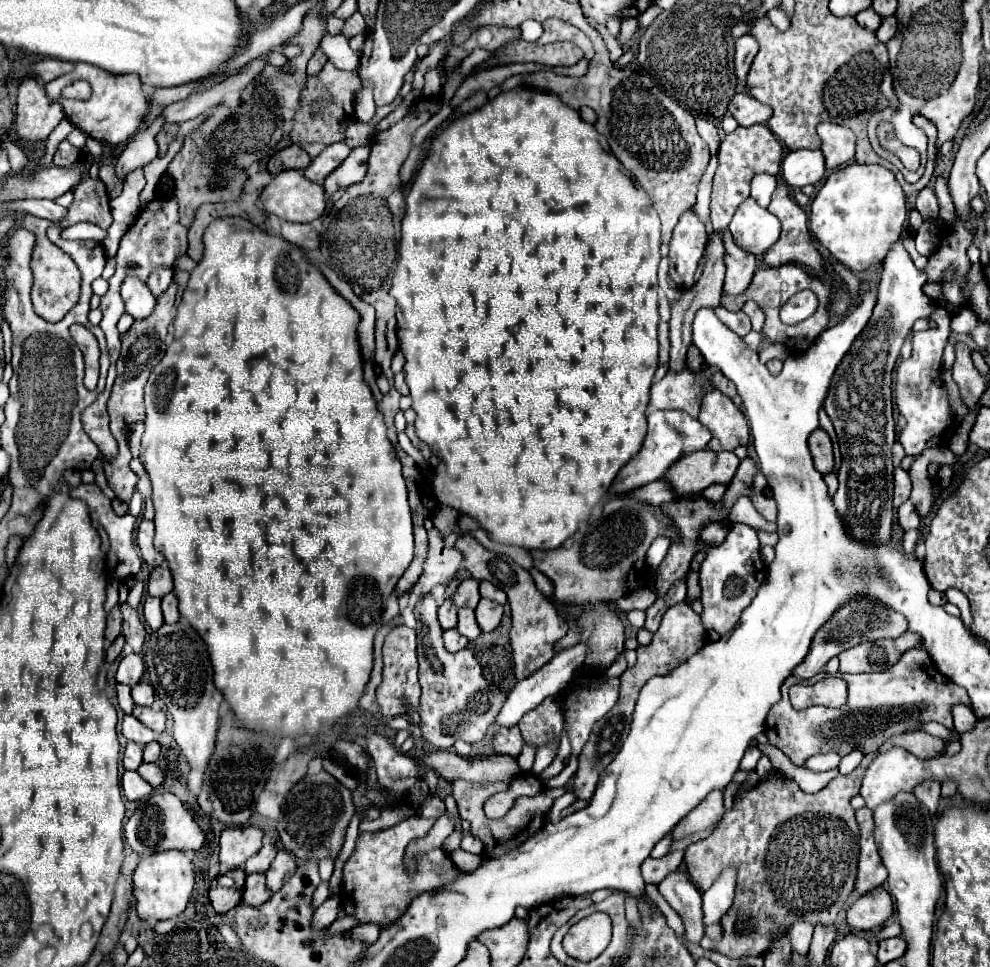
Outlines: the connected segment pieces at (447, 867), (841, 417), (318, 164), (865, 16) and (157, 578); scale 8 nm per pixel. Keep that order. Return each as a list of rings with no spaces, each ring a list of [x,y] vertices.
[[[412,816],[382,832],[360,832],[356,848],[348,858],[348,862],[344,864],[344,882],[352,886],[352,904],[354,904],[352,914],[360,924],[374,922],[384,930],[408,910],[414,896],[424,894],[424,888],[442,888],[446,884],[452,884],[456,878],[464,874],[452,864],[452,860],[442,848],[436,848],[420,856],[418,870],[414,874],[406,874],[404,852],[408,842],[424,836],[432,828],[432,824],[434,824],[432,818],[428,820]]]
[[[897,241],[896,244],[892,244],[892,250],[882,262],[882,280],[878,286],[878,304],[874,306],[874,314],[868,320],[868,326],[862,330],[862,334],[850,346],[848,354],[838,364],[836,374],[832,376],[828,396],[824,400],[824,408],[834,424],[838,444],[840,444],[840,454],[842,454],[842,466],[838,470],[840,488],[834,494],[834,502],[836,502],[836,508],[840,510],[840,516],[844,518],[844,524],[848,526],[848,532],[860,540],[866,540],[866,542],[876,542],[876,544],[890,542],[890,530],[892,530],[892,518],[894,518],[892,444],[896,442],[894,420],[892,420],[892,402],[890,402],[890,374],[892,374],[892,368],[900,356],[900,348],[912,330],[912,324],[918,318],[930,316],[932,310],[936,308],[934,300],[922,292],[924,284],[926,284],[924,270],[918,270],[914,266],[903,243]]]
[[[344,142],[330,144],[320,152],[318,158],[312,160],[312,164],[304,170],[304,176],[316,184],[322,184],[324,178],[348,158],[348,154],[350,154],[350,148]]]
[[[868,8],[868,10],[862,10],[860,14],[856,14],[856,22],[858,22],[862,28],[866,28],[866,30],[876,32],[876,30],[880,28],[882,18],[880,18],[872,8]]]
[[[166,564],[156,566],[148,578],[148,594],[162,598],[168,592],[172,592],[172,588],[174,588],[174,584],[172,584],[172,574],[170,574],[168,566]]]

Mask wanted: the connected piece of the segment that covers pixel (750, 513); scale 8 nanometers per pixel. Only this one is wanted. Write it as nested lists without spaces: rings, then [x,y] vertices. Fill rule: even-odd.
[[[740,498],[740,500],[730,508],[728,520],[730,520],[730,522],[742,522],[742,524],[748,524],[748,526],[754,528],[754,530],[776,532],[776,524],[764,520],[764,518],[756,512],[754,504],[750,502],[750,498]]]

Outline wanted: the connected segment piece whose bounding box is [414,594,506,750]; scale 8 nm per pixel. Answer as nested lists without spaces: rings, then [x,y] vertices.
[[[426,594],[420,602],[414,604],[416,618],[416,636],[418,636],[418,680],[422,686],[420,698],[420,732],[426,742],[438,750],[450,750],[456,740],[480,742],[486,736],[486,728],[494,722],[500,712],[506,696],[492,686],[474,658],[474,654],[464,648],[456,654],[450,654],[442,644],[442,628],[436,620],[436,600],[432,594]]]

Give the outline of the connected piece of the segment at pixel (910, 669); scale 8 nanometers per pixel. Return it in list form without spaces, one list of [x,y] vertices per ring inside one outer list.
[[[924,648],[908,650],[892,668],[884,672],[839,673],[839,677],[848,682],[848,702],[842,708],[810,706],[804,710],[794,710],[788,700],[788,688],[790,684],[806,684],[807,680],[790,676],[784,682],[782,700],[768,712],[766,736],[772,746],[780,748],[792,760],[792,764],[804,766],[810,756],[830,750],[836,750],[840,756],[846,756],[852,750],[870,754],[876,752],[888,738],[916,730],[930,720],[952,728],[952,706],[970,706],[966,690],[938,672]]]

